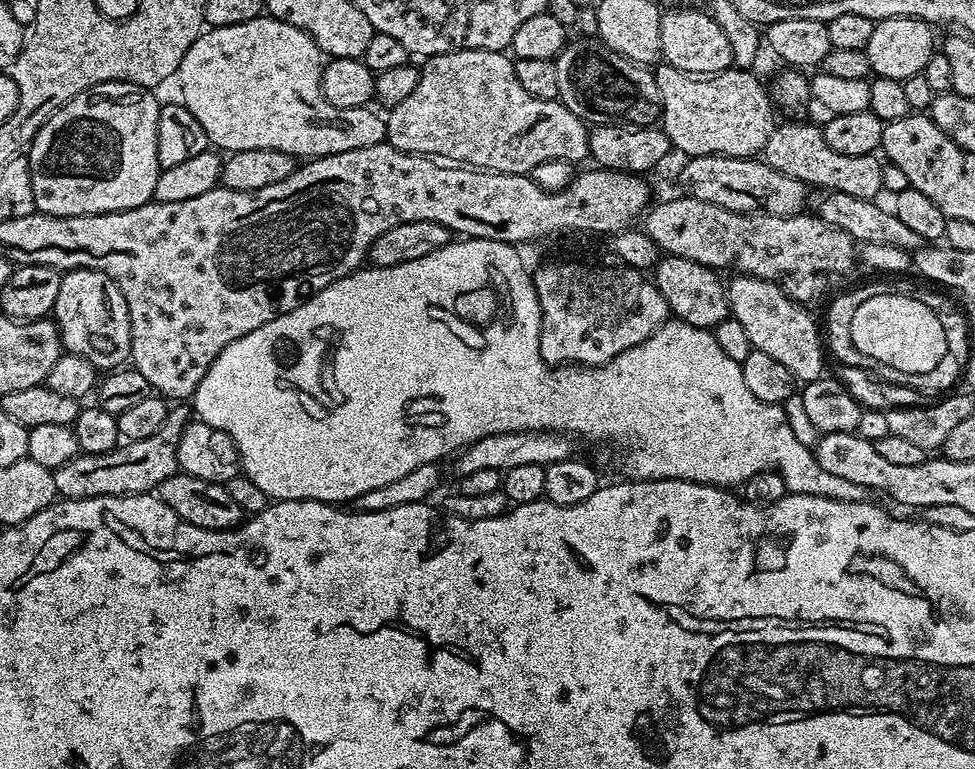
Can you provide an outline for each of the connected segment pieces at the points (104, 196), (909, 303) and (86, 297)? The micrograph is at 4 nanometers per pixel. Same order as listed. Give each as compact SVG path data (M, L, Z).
M112 80L109 84L95 84L85 92L79 92L70 102L63 104L60 109L38 130L27 149L28 165L34 182L34 202L36 211L45 212L51 216L93 216L107 212L121 212L137 208L149 203L154 194L154 186L160 177L160 163L158 162L158 118L160 117L161 101L156 101L155 91L140 88L136 84L124 84L120 80Z
M899 291L888 294L881 294L874 298L869 298L854 310L854 314L849 319L850 338L862 354L882 362L886 366L894 366L894 370L902 370L906 374L926 374L938 366L948 356L946 346L945 331L938 322L938 315L934 310L930 310L928 305L924 305L916 296L906 296Z
M73 268L62 275L62 286L58 286L58 302L54 302L51 315L60 330L60 342L64 352L73 352L98 370L115 370L129 363L132 354L132 331L130 314L122 290L106 274L93 268Z

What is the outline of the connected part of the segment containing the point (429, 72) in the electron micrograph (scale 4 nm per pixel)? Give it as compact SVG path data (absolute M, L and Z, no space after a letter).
M459 48L457 52L427 57L420 68L418 86L414 86L413 92L394 105L387 115L387 143L403 152L439 158L456 166L527 176L535 173L535 168L555 160L576 164L579 160L589 159L589 125L559 100L543 100L534 98L534 94L526 94L518 83L513 57L504 52Z

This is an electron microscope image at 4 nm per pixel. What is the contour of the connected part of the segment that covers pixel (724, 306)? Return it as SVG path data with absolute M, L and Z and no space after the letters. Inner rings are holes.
M661 255L654 269L654 283L675 319L686 322L690 328L715 330L730 316L728 290L721 273L715 268L694 262L690 258ZM656 275L656 276L655 276Z

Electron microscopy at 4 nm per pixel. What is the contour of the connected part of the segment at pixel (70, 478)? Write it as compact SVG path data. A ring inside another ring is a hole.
M180 402L169 407L166 422L150 438L130 440L121 443L112 452L106 454L90 454L81 452L79 456L70 458L62 466L54 469L54 486L57 497L65 500L85 500L99 496L143 496L159 489L166 478L176 475L178 462L178 442L182 438L182 430L193 419L194 412L187 403Z

